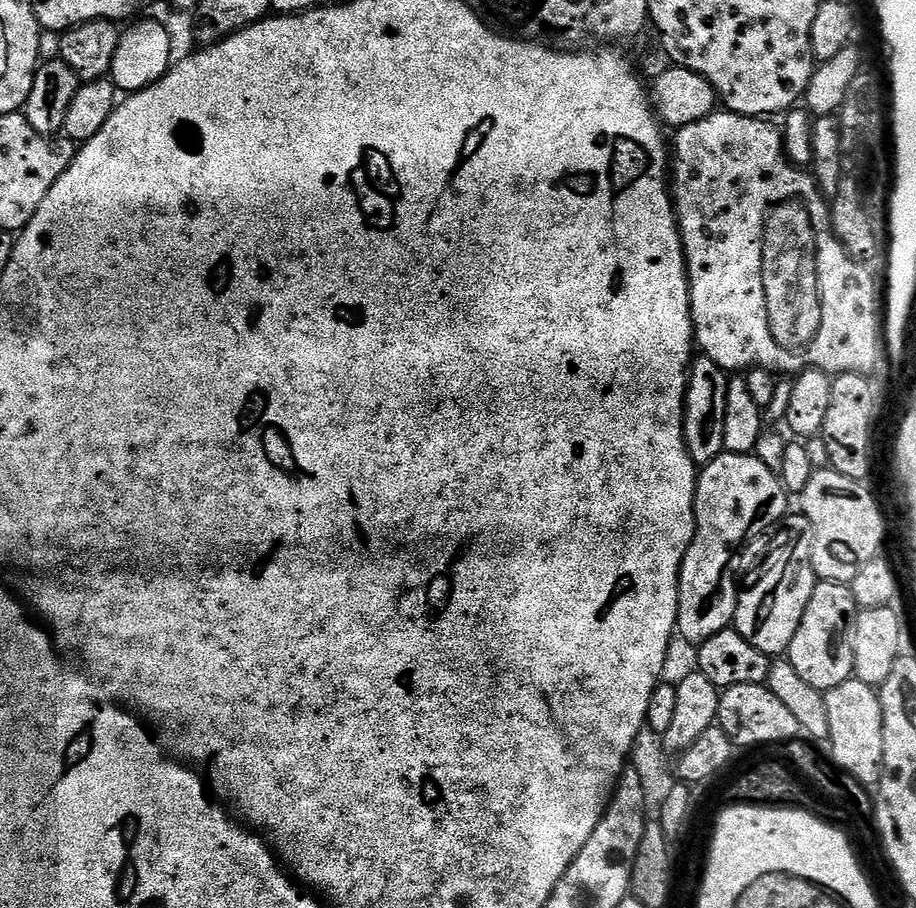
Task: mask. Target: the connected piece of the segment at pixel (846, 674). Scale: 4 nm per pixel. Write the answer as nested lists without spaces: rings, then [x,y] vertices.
[[[820,580],[814,594],[810,594],[806,614],[802,614],[798,634],[794,634],[794,642],[790,642],[786,659],[805,682],[810,682],[810,686],[820,692],[828,692],[834,686],[842,686],[842,682],[853,679],[857,611],[856,599],[848,584]]]

